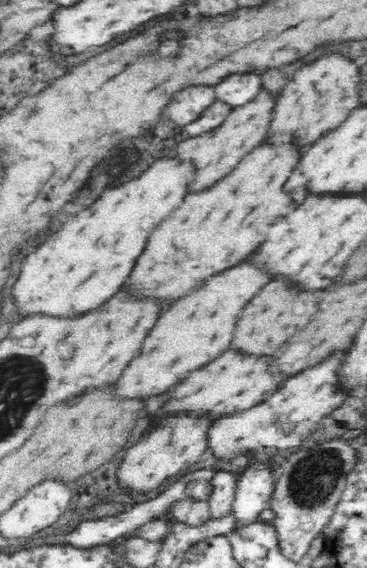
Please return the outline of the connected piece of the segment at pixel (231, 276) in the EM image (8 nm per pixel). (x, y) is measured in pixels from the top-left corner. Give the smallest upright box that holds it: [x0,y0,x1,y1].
[114,263,270,399]

